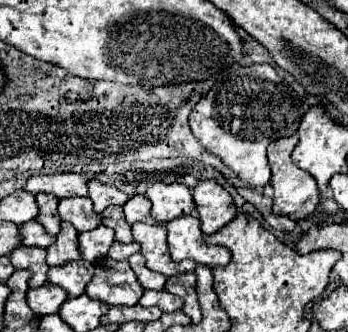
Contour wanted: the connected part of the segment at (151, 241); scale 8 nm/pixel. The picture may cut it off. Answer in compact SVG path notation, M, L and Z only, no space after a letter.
M137 223L137 225L133 225L133 237L137 243L141 243L141 255L145 257L145 265L149 269L163 273L165 277L195 271L197 263L193 263L193 261L175 263L171 259L169 249L167 249L167 231L163 229L163 225Z

